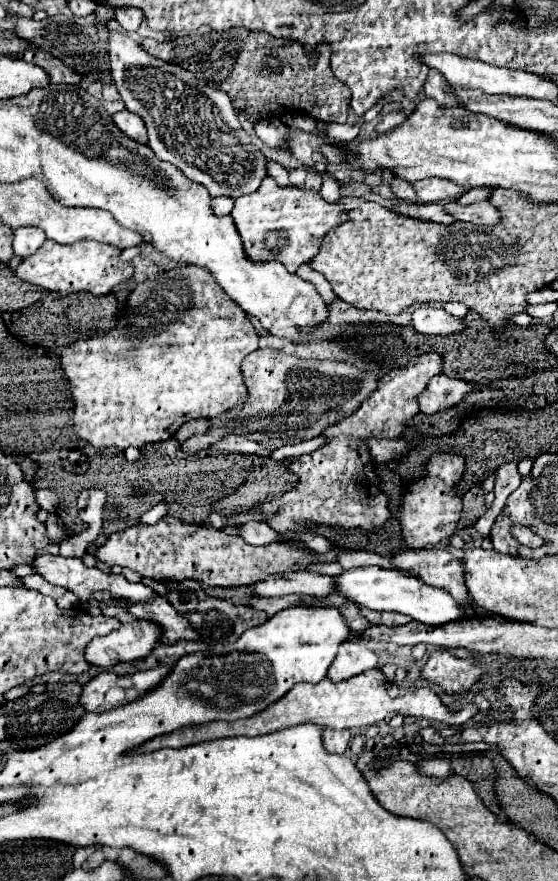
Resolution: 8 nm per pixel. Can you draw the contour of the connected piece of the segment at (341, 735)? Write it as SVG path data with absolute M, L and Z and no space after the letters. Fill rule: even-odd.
M326 728L324 730L324 748L330 754L344 754L346 748L350 746L350 738L352 738L350 730L330 730L330 728Z

